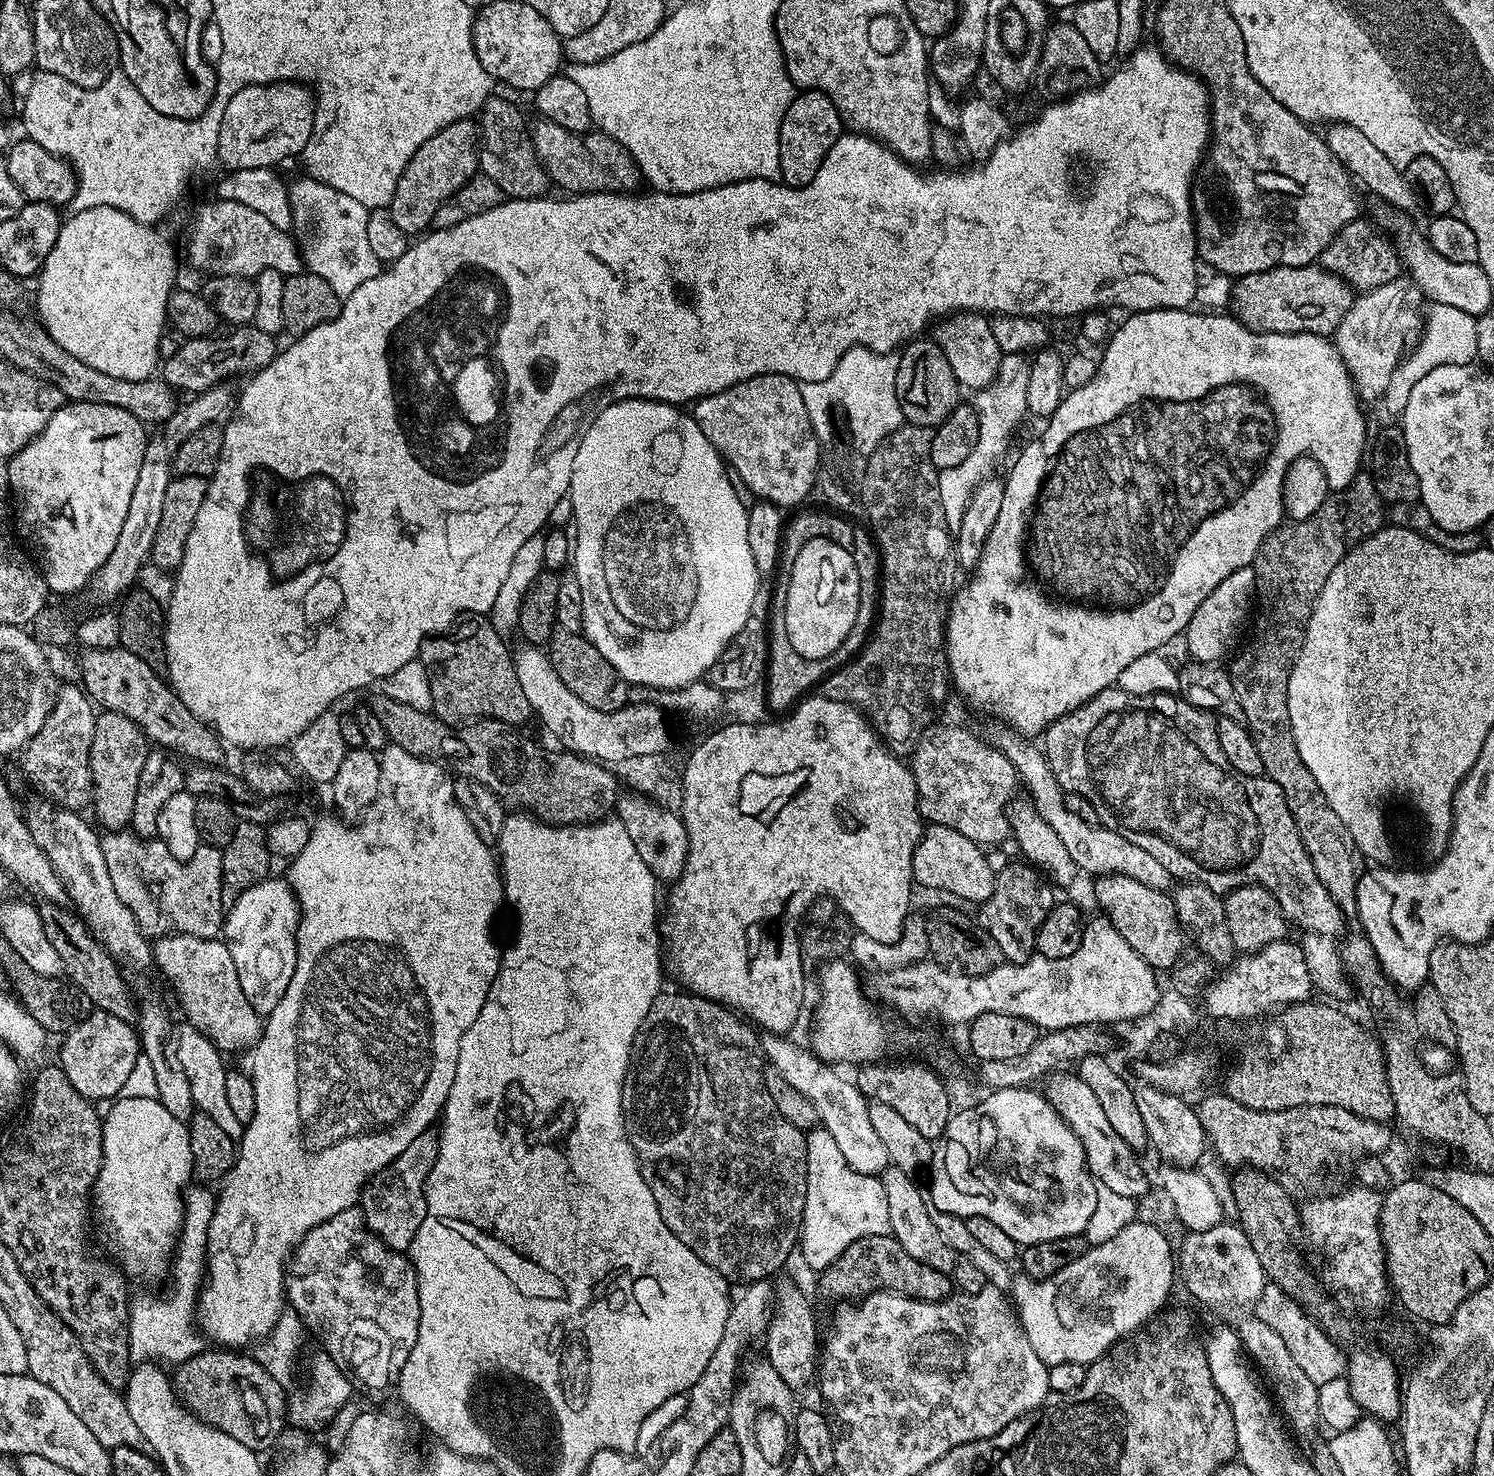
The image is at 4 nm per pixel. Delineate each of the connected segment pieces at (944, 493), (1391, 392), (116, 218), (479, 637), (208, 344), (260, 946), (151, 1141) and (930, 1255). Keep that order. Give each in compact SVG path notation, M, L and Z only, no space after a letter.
M1006 352L1001 355L1000 369L990 382L990 386L979 389L975 393L974 407L978 414L978 446L974 446L970 458L962 462L962 466L945 468L939 473L940 497L944 503L944 513L949 529L956 530L960 527L963 514L967 510L968 500L972 496L973 489L978 481L985 475L984 471L995 462L996 456L1000 456L1008 448L1008 443L1012 440L1012 435L1016 432L1016 427L1023 422L1024 416L1028 412L1026 390L1029 389L1030 360L1027 355L1019 352Z
M1432 304L1427 309L1424 318L1424 330L1419 333L1414 347L1400 361L1398 370L1394 370L1394 378L1390 378L1390 386L1386 386L1386 394L1382 407L1390 415L1399 417L1406 410L1406 402L1410 402L1410 390L1430 370L1447 364L1470 364L1478 356L1478 326L1477 317L1466 314L1466 310L1457 310L1455 306Z
M105 204L72 212L69 217L61 223L58 242L54 242L54 250L50 250L43 267L52 279L53 290L60 292L60 316L44 304L39 323L62 350L82 358L86 366L130 382L149 379L161 359L159 340L166 332L168 300L177 287L176 252L166 237L152 229L155 227Z
M464 618L451 630L433 634L425 640L418 659L422 666L426 666L432 707L439 720L449 726L479 719L524 726L520 724L533 719L530 702L522 694L521 683L515 673L513 653L508 653L500 636L503 636L501 629L495 628L491 619Z
M240 326L232 330L229 336L219 336L197 336L185 339L180 348L163 361L163 380L181 393L182 391L188 392L187 394L205 392L216 384L223 384L232 378L228 376L236 376L239 372L252 374L264 368L275 358L278 351L277 337L266 334L255 326Z
M265 878L258 884L251 884L227 909L224 918L223 939L230 950L230 958L234 958L234 966L238 970L238 982L242 982L242 994L254 1006L254 1010L267 1014L282 1002L282 994L286 994L286 986L290 986L290 978L294 978L296 965L296 927L300 925L300 903L291 887L283 879Z
M125 1096L117 1099L112 1106L108 1116L106 1112L102 1120L104 1161L96 1179L94 1208L100 1211L102 1219L108 1220L108 1232L113 1242L124 1251L129 1266L136 1272L156 1276L167 1264L169 1267L180 1224L184 1220L184 1183L194 1176L188 1125L185 1121L176 1120L155 1096Z
M889 1166L879 1175L882 1186L886 1190L886 1206L890 1206L891 1236L902 1242L902 1250L906 1254L918 1258L918 1262L926 1262L926 1266L934 1266L934 1270L952 1273L958 1254L945 1242L942 1234L938 1234L938 1226L934 1226L934 1218L930 1211L929 1201L920 1193L915 1179L906 1174L906 1170L898 1170Z

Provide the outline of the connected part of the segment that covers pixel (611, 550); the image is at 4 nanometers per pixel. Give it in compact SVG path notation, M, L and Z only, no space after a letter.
M619 400L617 404L606 406L606 410L594 418L590 430L586 430L578 454L574 454L568 496L572 502L572 520L576 524L576 540L574 536L570 548L570 568L573 568L574 583L580 589L582 635L596 647L602 658L606 658L606 662L610 662L617 677L629 686L684 688L699 676L701 679L753 615L752 603L762 579L746 536L748 509L735 498L724 459L718 450L714 450L710 438L706 438L706 434L698 430L698 422L677 405L663 404L661 400Z

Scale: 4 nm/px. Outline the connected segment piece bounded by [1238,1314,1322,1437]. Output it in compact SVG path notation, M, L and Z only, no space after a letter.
M1248 1314L1248 1317L1241 1324L1238 1324L1238 1331L1240 1334L1240 1345L1244 1347L1247 1359L1257 1369L1260 1367L1264 1371L1265 1377L1263 1376L1263 1379L1266 1381L1266 1384L1266 1379L1268 1379L1269 1385L1267 1384L1267 1387L1270 1389L1271 1395L1274 1397L1275 1403L1286 1421L1287 1427L1297 1437L1299 1437L1298 1435L1308 1436L1316 1427L1320 1428L1322 1423L1319 1414L1318 1387L1316 1387L1314 1382L1310 1382L1306 1378L1305 1371L1294 1362L1294 1357L1286 1350L1286 1345L1282 1338L1266 1322L1260 1321L1255 1314Z

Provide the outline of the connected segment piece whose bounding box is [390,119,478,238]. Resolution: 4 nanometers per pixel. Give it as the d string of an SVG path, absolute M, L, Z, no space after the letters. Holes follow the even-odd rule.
M471 119L446 126L434 138L422 142L398 178L390 211L398 230L408 237L429 231L438 206L478 172L478 128ZM416 232L416 233L415 233Z

